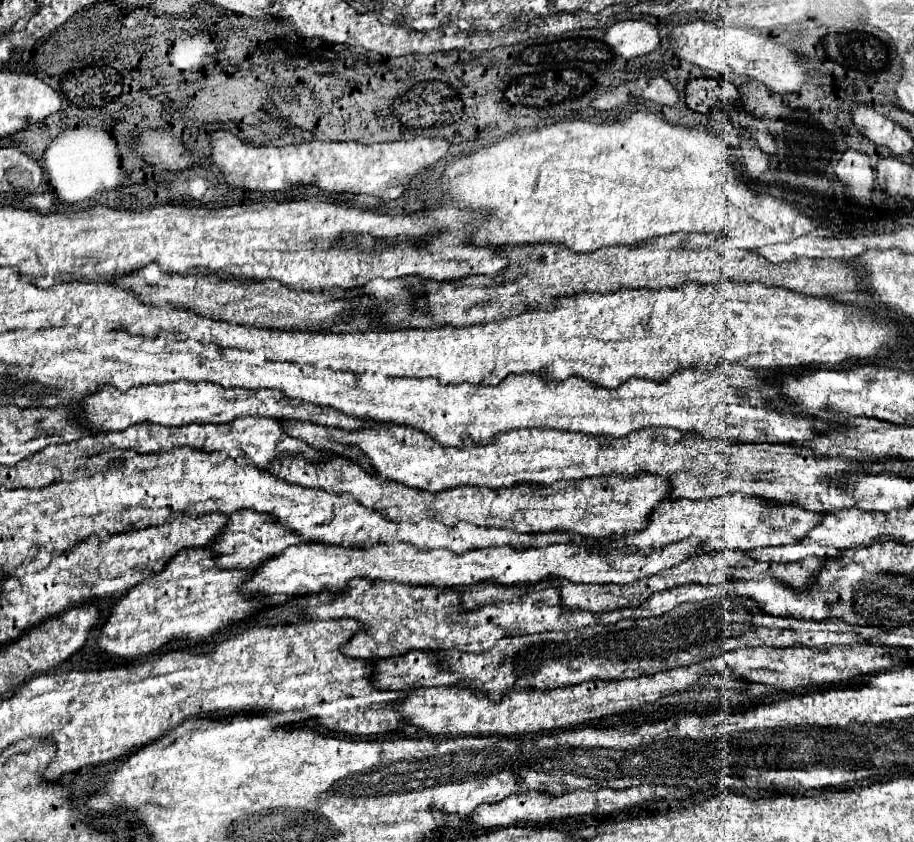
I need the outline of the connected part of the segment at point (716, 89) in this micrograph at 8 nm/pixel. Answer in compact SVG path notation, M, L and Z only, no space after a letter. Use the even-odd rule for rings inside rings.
M692 78L686 84L686 106L694 112L708 112L720 102L720 82L712 78Z

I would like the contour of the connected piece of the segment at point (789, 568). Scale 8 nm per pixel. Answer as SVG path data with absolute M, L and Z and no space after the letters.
M808 556L800 562L792 562L792 564L770 564L766 570L766 576L776 578L776 582L784 582L790 588L796 588L796 592L800 592L800 588L808 586L808 580L812 580L812 576L816 576L816 572L820 570L820 564L824 564L826 556Z

